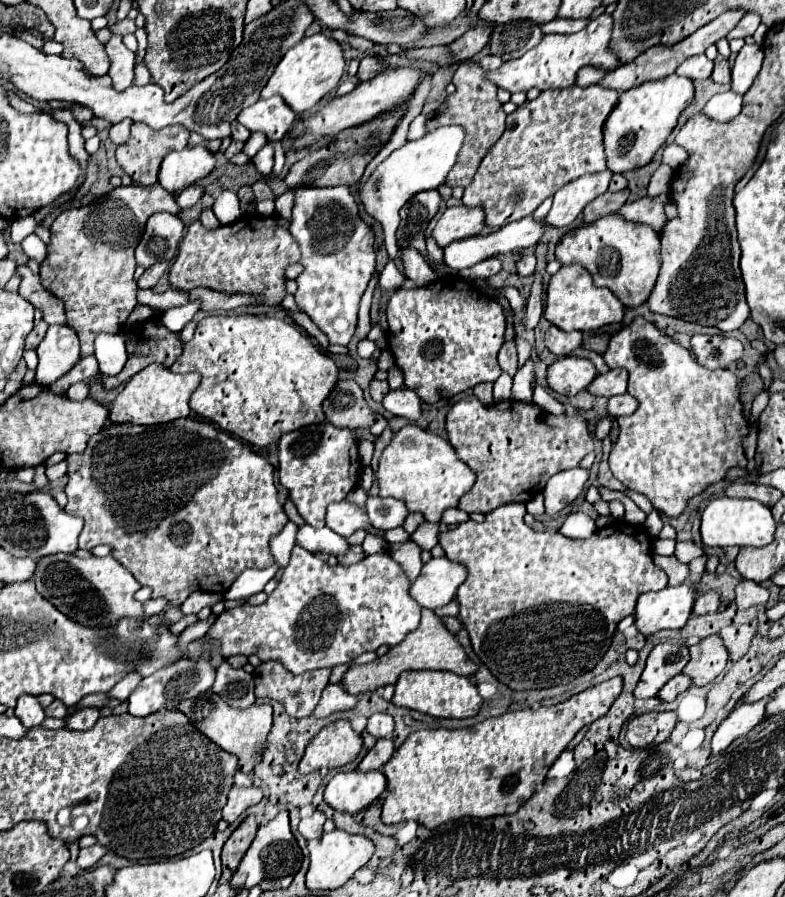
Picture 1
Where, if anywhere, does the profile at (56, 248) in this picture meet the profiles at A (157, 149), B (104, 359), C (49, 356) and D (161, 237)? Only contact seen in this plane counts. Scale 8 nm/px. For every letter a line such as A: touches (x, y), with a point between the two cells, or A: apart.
A: touches (145, 185)
B: touches (106, 333)
C: touches (77, 336)
D: touches (159, 211)

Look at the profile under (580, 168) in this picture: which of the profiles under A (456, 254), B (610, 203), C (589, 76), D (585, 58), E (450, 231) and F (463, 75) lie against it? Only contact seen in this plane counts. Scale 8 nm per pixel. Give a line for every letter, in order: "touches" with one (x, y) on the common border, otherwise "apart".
A: touches (514, 221)
B: apart
C: touches (586, 86)
D: touches (558, 89)
E: touches (480, 207)
F: touches (487, 151)

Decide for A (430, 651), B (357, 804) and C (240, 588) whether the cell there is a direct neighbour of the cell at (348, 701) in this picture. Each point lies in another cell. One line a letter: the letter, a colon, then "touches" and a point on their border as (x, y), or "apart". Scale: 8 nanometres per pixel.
A: touches (347, 691)
B: apart
C: apart

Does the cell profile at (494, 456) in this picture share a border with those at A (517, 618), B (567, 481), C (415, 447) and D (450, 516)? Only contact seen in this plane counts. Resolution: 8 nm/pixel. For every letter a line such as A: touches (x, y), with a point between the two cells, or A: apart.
A: touches (502, 505)
B: touches (557, 473)
C: touches (466, 465)
D: touches (462, 510)

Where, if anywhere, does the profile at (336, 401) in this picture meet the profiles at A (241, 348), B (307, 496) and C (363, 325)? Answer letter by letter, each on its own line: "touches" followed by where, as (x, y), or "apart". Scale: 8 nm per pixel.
A: touches (326, 398)
B: touches (339, 427)
C: apart

